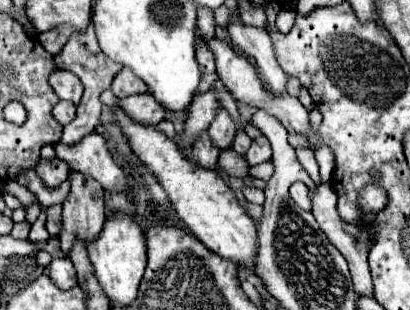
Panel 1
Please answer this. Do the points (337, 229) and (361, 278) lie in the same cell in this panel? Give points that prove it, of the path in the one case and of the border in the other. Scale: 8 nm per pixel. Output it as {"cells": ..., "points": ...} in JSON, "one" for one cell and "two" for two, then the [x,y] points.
{"cells":"one","points":[[354,254]]}

